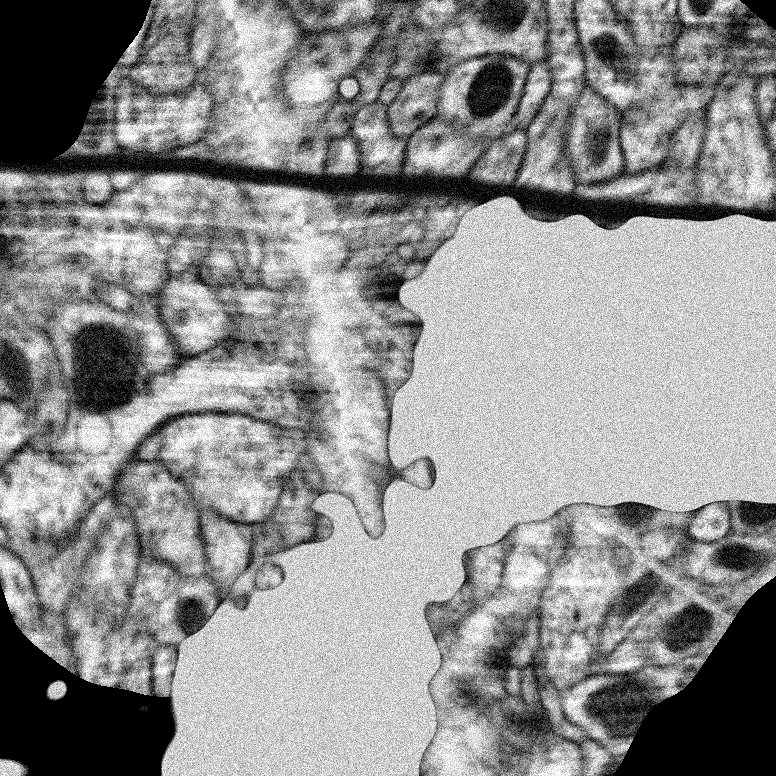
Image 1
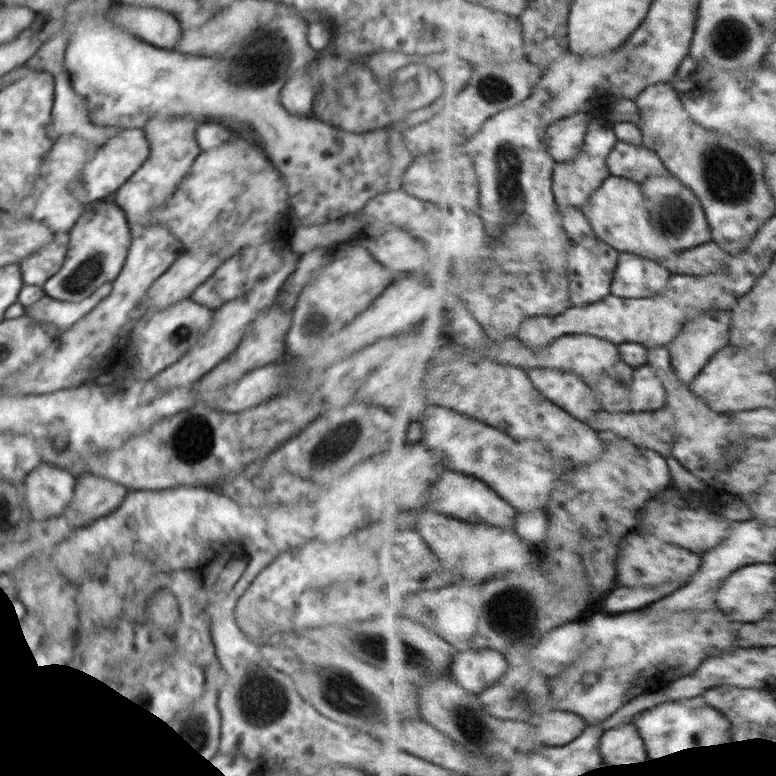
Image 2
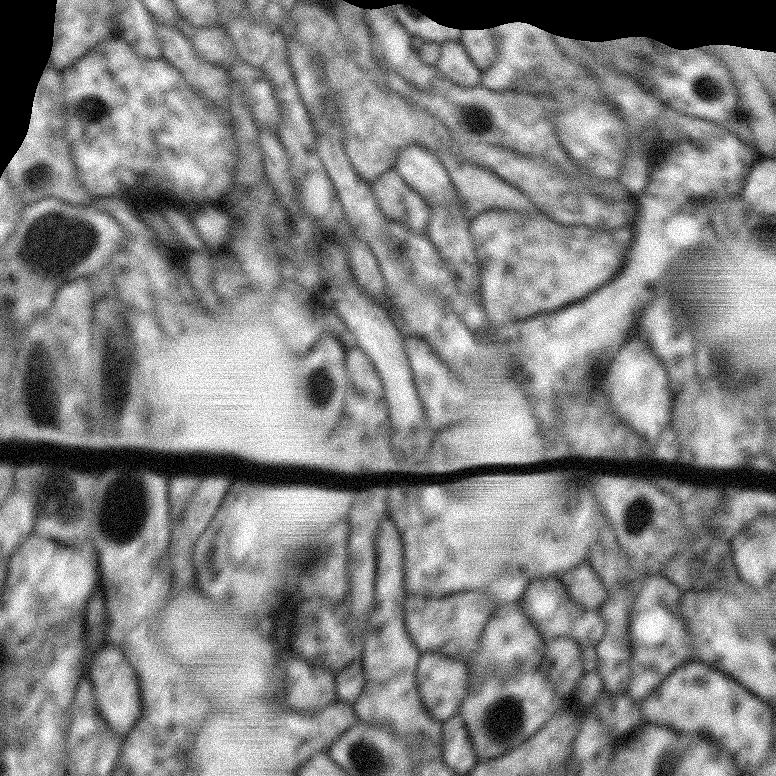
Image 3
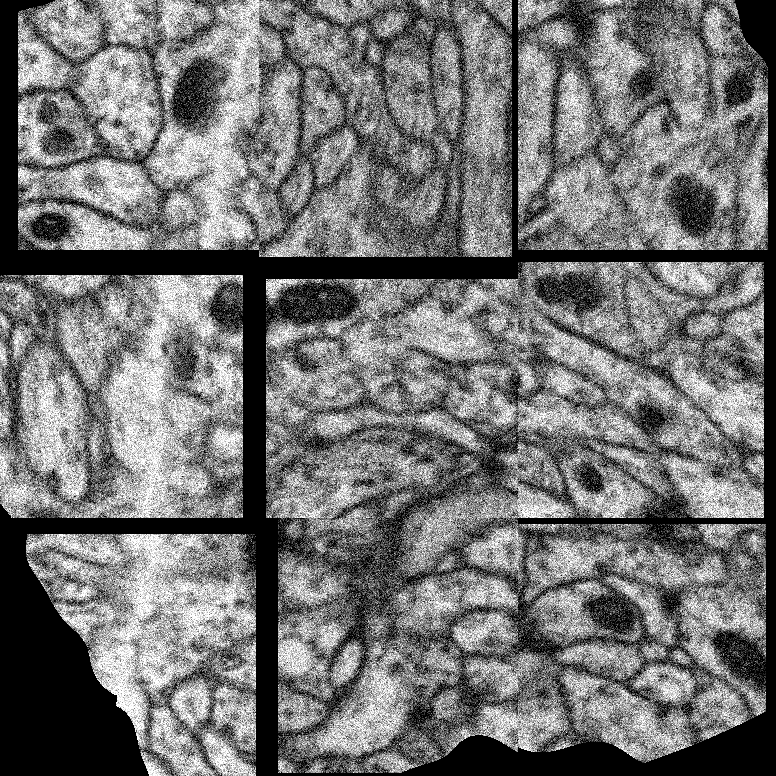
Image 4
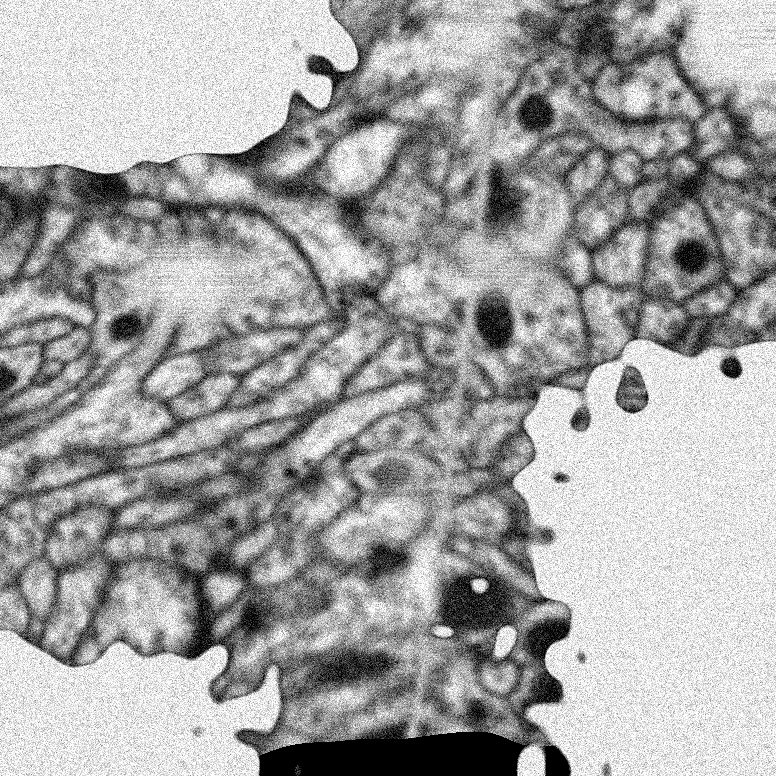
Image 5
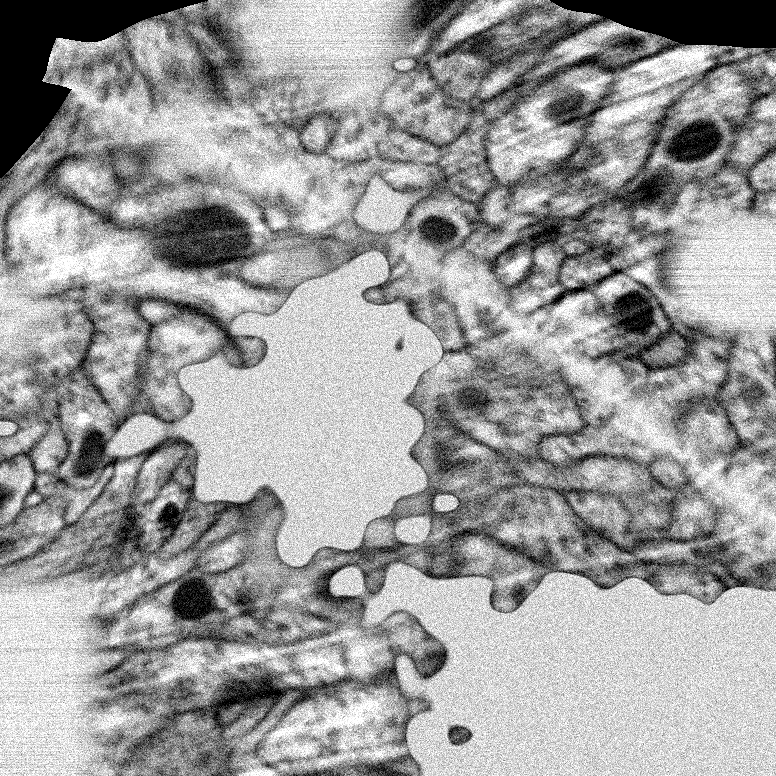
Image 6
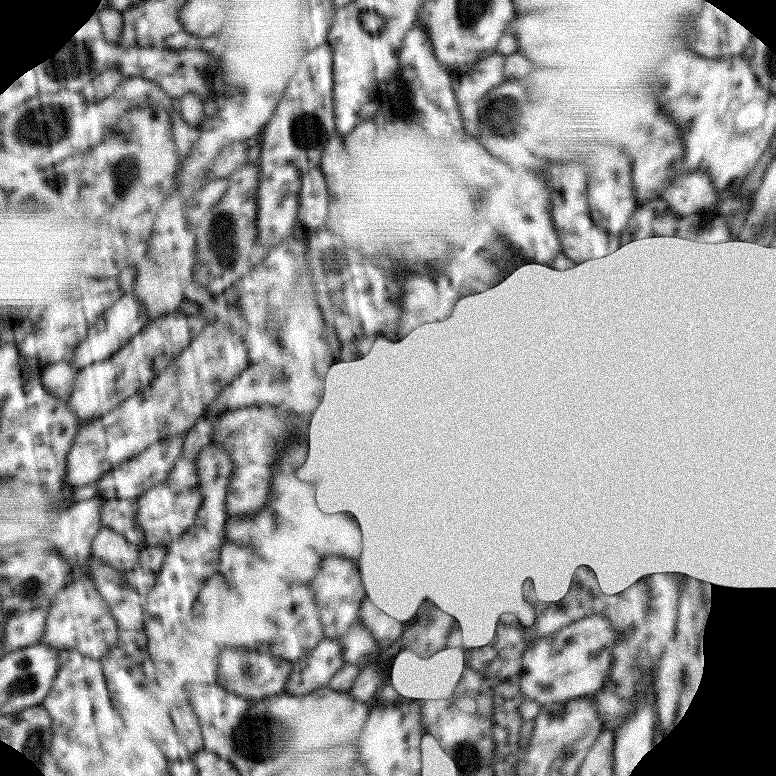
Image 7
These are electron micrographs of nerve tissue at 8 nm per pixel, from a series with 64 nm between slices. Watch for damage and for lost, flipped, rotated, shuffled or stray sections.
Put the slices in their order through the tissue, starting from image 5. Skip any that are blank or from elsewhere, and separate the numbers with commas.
5, 3, 1, 6, 2, 7, 4

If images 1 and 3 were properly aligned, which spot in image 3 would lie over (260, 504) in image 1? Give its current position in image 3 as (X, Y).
(482, 235)

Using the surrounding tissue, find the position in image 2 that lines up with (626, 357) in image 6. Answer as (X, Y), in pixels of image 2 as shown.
(651, 258)

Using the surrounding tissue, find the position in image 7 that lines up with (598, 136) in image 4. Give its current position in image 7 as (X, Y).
(122, 297)

